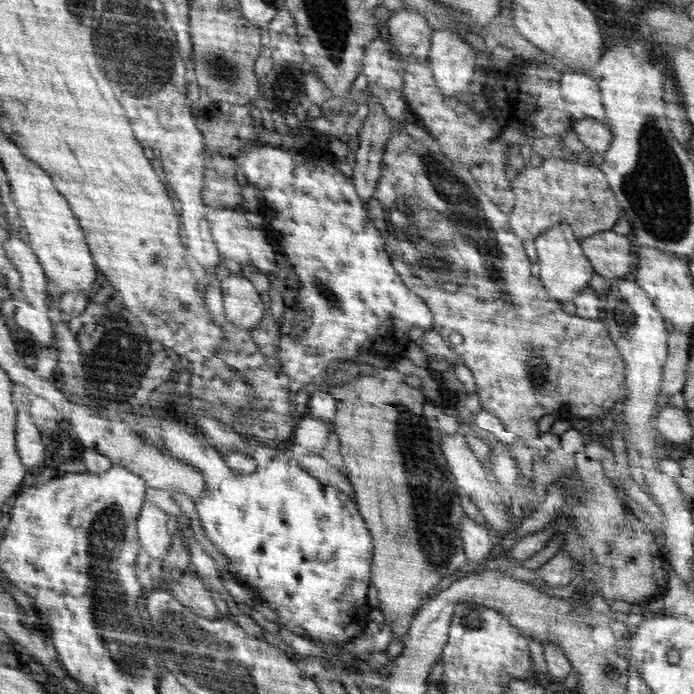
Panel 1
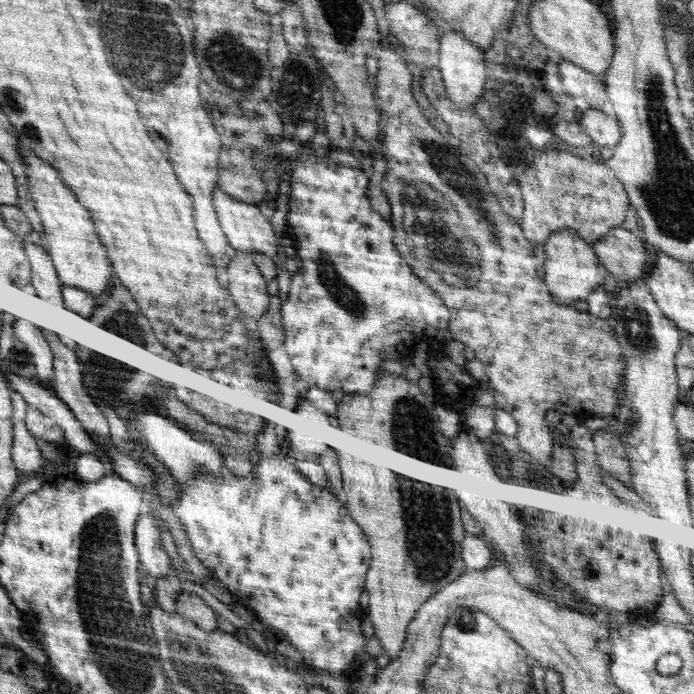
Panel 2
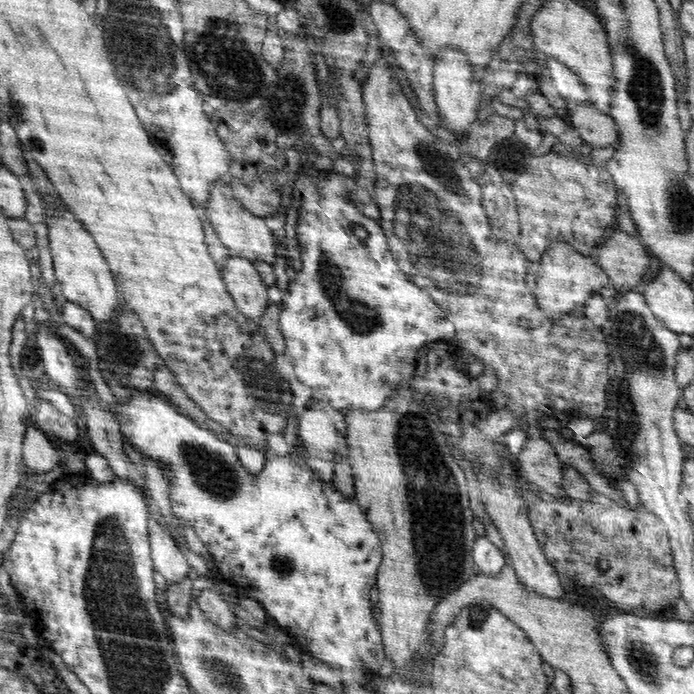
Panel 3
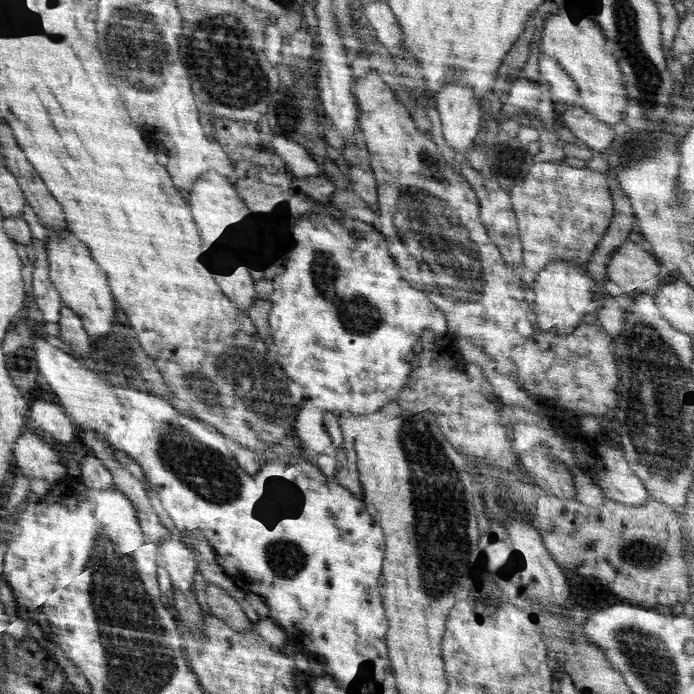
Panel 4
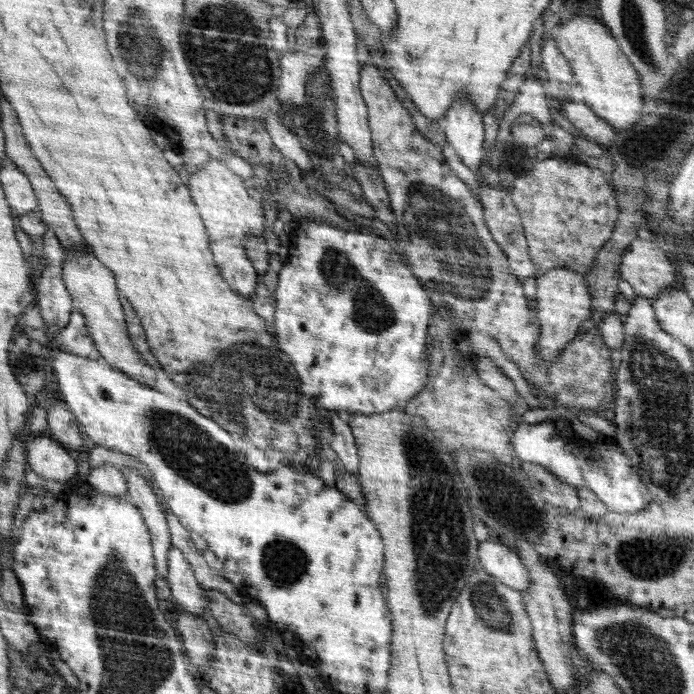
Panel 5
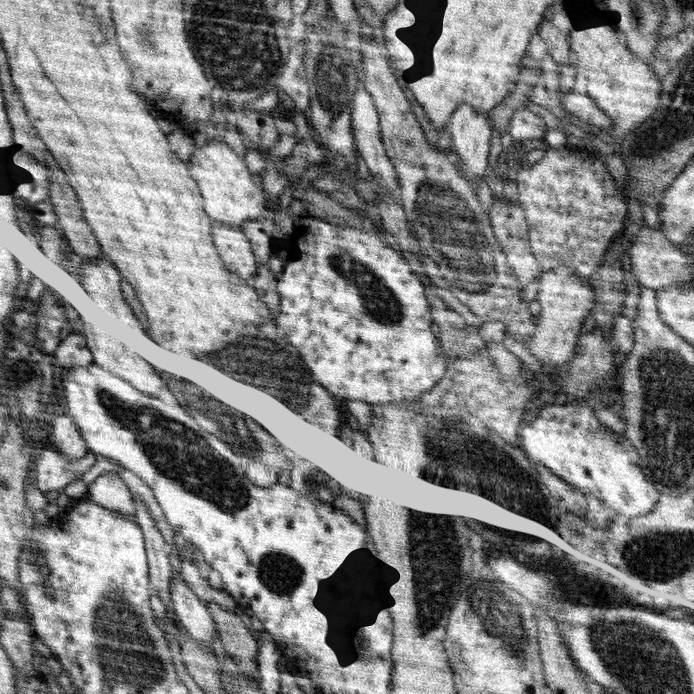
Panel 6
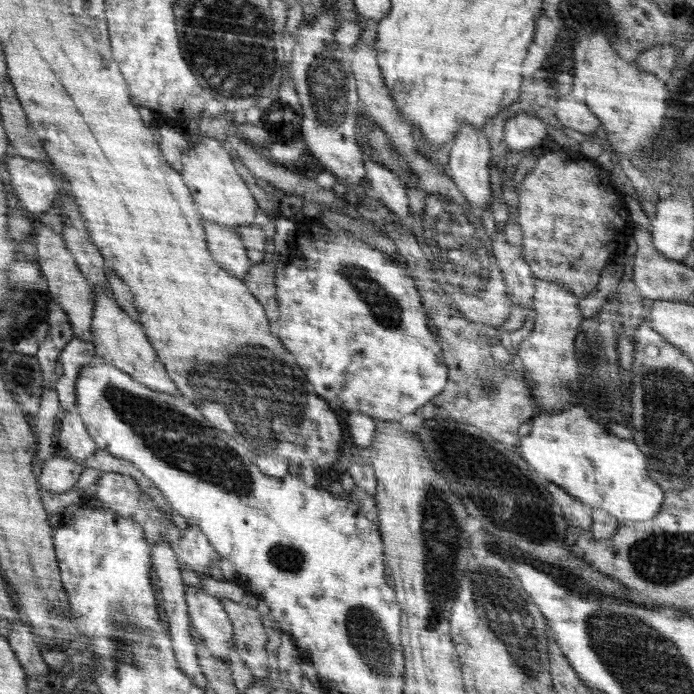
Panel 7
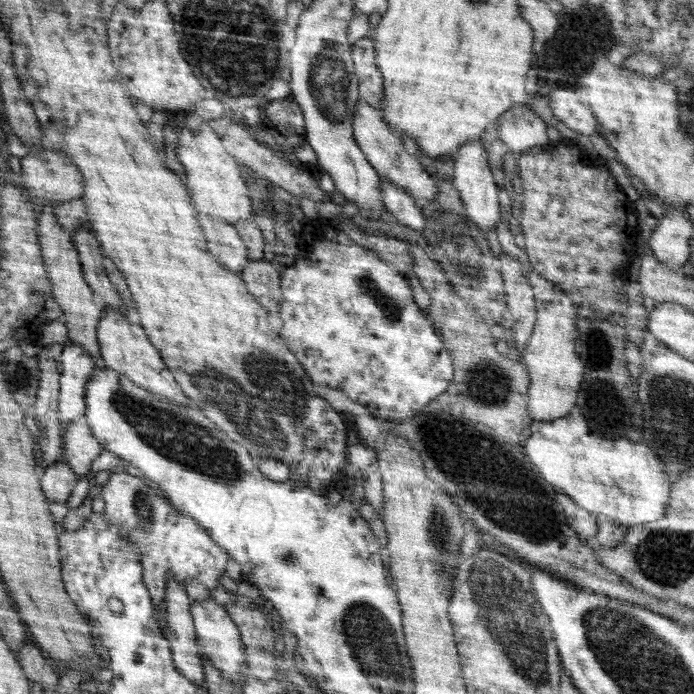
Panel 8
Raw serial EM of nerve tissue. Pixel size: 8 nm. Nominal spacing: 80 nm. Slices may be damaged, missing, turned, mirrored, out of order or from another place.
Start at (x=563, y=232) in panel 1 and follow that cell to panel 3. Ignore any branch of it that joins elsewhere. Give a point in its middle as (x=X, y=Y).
(x=566, y=279)

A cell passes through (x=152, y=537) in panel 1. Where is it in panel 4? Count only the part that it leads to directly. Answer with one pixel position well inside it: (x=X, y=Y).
(x=174, y=556)

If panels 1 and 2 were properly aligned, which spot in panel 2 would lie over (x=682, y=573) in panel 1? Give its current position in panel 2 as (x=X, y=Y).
(x=673, y=580)

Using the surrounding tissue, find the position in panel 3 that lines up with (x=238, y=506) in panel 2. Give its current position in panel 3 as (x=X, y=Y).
(x=245, y=502)

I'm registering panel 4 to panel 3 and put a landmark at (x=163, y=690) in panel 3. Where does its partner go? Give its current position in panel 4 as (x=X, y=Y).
(x=163, y=684)

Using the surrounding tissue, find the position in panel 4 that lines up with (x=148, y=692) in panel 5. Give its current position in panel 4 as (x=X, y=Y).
(x=153, y=689)

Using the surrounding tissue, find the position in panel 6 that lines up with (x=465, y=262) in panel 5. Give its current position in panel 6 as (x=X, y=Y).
(x=467, y=257)

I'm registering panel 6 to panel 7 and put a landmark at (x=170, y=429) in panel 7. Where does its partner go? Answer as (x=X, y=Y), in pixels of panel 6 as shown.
(x=166, y=437)

